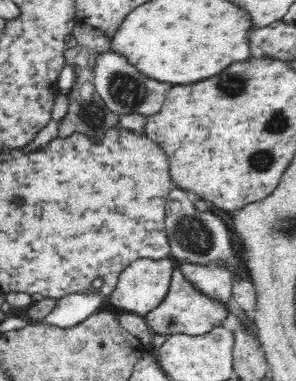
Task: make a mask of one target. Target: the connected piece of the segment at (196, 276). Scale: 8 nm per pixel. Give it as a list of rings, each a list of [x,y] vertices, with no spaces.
[[[188,261],[177,262],[177,266],[196,285],[196,289],[224,301],[229,308],[233,279],[230,267],[196,264]]]

